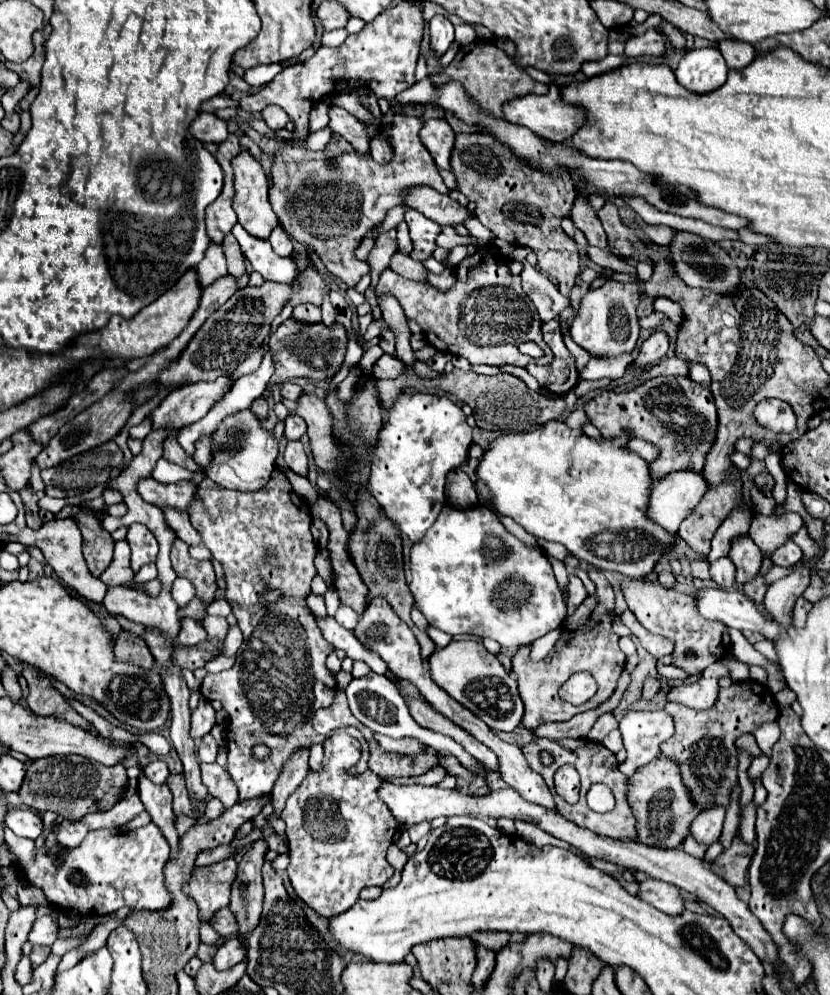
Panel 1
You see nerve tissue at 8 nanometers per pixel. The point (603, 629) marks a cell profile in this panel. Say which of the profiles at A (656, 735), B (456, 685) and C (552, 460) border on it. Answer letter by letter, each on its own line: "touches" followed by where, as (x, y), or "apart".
A: apart
B: touches (519, 695)
C: touches (596, 568)

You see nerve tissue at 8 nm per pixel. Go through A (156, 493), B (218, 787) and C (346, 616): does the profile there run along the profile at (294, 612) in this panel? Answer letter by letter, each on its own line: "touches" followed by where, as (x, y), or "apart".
A: touches (192, 499)
B: touches (234, 782)
C: apart

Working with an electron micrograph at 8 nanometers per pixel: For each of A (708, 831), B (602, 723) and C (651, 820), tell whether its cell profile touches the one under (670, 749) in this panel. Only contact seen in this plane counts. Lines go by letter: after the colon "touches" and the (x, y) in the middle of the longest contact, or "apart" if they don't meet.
A: touches (713, 804)
B: apart
C: touches (682, 779)

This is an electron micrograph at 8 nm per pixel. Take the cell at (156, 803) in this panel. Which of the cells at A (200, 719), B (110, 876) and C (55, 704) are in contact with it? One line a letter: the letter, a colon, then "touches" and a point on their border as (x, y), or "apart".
A: apart
B: touches (164, 838)
C: apart

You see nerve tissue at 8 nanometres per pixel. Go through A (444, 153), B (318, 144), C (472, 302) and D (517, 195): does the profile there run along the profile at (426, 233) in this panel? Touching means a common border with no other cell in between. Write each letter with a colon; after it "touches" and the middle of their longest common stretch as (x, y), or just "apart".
A: apart
B: apart
C: touches (436, 237)
D: apart

